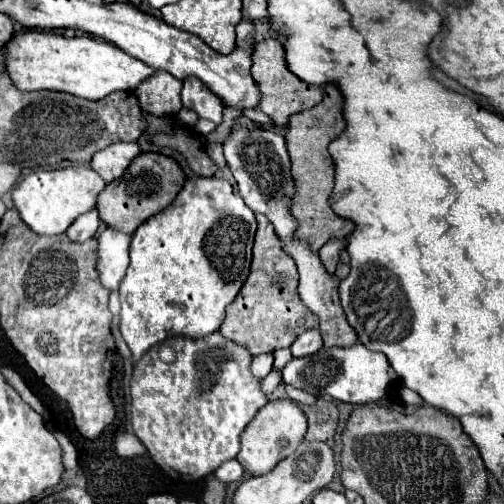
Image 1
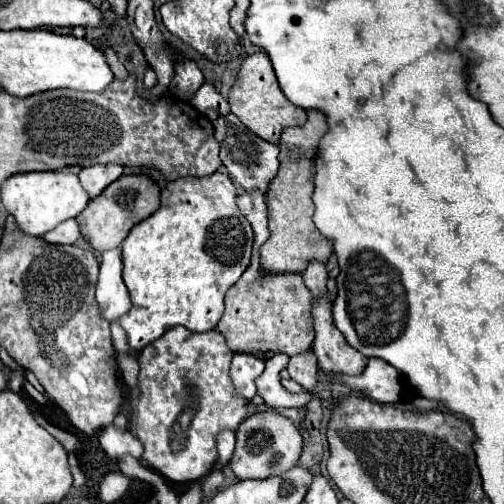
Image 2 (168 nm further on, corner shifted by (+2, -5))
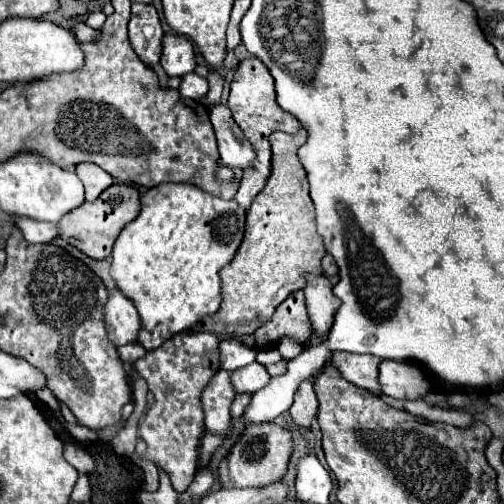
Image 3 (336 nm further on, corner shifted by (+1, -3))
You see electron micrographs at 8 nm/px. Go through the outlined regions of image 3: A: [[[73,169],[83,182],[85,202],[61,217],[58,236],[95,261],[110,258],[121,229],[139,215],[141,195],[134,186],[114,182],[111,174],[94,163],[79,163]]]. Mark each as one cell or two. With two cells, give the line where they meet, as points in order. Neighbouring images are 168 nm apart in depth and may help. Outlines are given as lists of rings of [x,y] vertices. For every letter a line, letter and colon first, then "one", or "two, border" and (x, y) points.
A: two, border (114, 182), (107, 186), (92, 201), (85, 202)

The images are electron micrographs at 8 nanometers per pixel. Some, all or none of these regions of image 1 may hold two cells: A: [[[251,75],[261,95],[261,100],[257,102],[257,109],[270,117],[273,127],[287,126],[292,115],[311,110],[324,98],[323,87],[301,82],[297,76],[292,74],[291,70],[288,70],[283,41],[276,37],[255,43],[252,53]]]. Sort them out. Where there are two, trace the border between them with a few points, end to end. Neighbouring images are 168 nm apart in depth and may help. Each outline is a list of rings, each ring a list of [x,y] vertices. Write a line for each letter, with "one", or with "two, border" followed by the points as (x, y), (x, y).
A: one

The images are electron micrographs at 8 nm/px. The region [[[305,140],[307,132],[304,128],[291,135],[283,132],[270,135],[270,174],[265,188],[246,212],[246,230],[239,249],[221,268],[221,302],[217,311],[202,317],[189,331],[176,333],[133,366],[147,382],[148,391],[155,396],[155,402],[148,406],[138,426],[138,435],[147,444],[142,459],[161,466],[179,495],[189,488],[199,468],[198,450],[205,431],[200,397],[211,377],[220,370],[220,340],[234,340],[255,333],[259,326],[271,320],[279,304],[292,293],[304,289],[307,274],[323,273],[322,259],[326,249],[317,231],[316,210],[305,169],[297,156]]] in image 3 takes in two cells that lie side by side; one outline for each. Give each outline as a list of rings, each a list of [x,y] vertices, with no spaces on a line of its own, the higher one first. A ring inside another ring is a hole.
[[[304,128],[289,135],[283,132],[274,132],[269,137],[272,149],[272,160],[269,177],[265,188],[259,192],[251,208],[246,212],[246,230],[235,252],[235,256],[221,268],[220,296],[221,302],[217,311],[210,313],[190,332],[214,333],[220,340],[234,340],[235,337],[255,333],[259,326],[271,320],[278,305],[283,303],[292,293],[304,289],[307,274],[322,275],[322,259],[326,255],[324,241],[318,234],[316,227],[316,210],[310,197],[310,186],[305,169],[300,165],[297,151],[307,140]]]
[[[176,333],[133,366],[155,396],[155,402],[148,406],[138,426],[138,435],[147,444],[142,459],[161,466],[179,495],[189,488],[199,468],[198,450],[205,431],[200,397],[211,377],[220,370],[219,342],[214,333]]]

